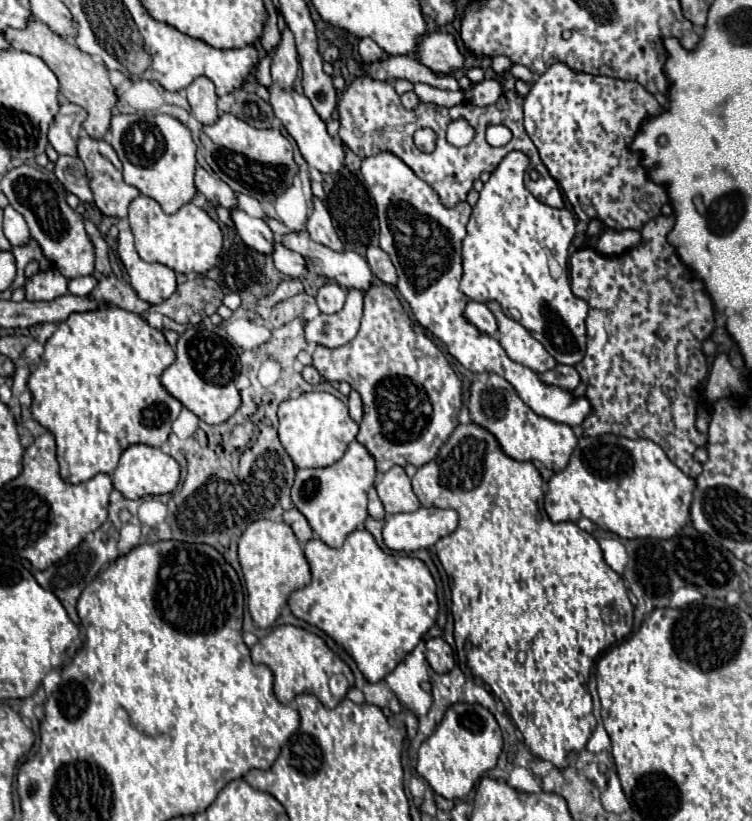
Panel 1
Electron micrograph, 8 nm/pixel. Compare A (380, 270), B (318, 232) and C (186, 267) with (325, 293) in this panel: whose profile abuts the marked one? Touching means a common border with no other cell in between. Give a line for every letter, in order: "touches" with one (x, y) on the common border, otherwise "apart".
A: apart
B: apart
C: apart

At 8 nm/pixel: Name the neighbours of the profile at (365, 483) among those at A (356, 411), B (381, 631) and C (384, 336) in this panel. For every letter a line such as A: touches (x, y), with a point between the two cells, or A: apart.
A: apart
B: touches (342, 542)
C: touches (370, 455)

